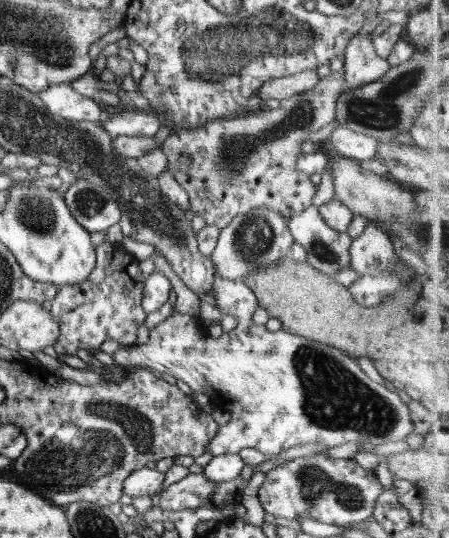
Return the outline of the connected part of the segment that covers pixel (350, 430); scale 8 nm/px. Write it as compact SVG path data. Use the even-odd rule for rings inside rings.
M217 275L211 294L216 298L215 306L221 310L223 315L231 314L231 316L235 316L238 320L238 325L230 332L223 333L219 338L211 337L208 333L200 332L194 316L181 314L174 310L164 321L161 321L156 327L149 330L149 340L145 344L135 344L129 347L121 346L117 352L112 354L113 359L111 359L111 362L117 360L116 364L120 364L120 366L125 369L137 366L152 370L158 375L161 373L171 374L171 376L174 376L176 379L179 378L179 380L186 382L195 392L203 392L203 394L210 396L212 398L211 401L221 405L221 409L229 411L230 420L225 425L218 428L218 431L210 440L210 443L206 444L206 452L209 452L209 454L213 456L219 456L221 454L238 454L242 448L256 448L259 452L266 454L268 457L276 458L277 454L282 450L287 450L287 448L291 448L291 446L302 446L303 444L309 443L320 442L330 448L345 444L345 442L385 444L385 442L399 442L399 440L405 440L407 437L411 437L414 426L412 425L413 421L411 421L410 407L407 403L407 398L410 395L390 391L385 385L371 380L371 378L363 373L363 370L357 364L357 359L339 348L333 348L331 345L291 334L289 331L283 329L271 332L265 328L265 325L253 323L251 316L253 316L253 312L255 312L255 309L258 307L258 298L245 282L240 280L227 280Z

